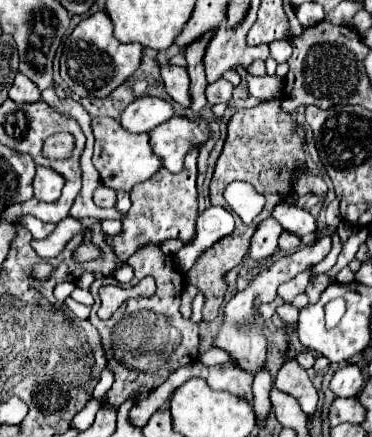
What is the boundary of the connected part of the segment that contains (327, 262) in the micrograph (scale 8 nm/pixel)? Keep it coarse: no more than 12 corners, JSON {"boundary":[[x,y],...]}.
{"boundary":[[332,249],[313,267],[310,277],[326,273],[337,262],[341,249]]}

